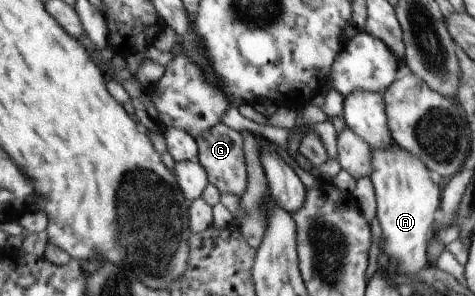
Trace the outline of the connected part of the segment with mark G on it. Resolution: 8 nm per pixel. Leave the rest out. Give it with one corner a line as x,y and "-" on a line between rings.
218,122
197,134
193,139
197,144
196,160
207,174
207,182
213,184
219,193
232,193
240,197
244,192
247,179
241,134

